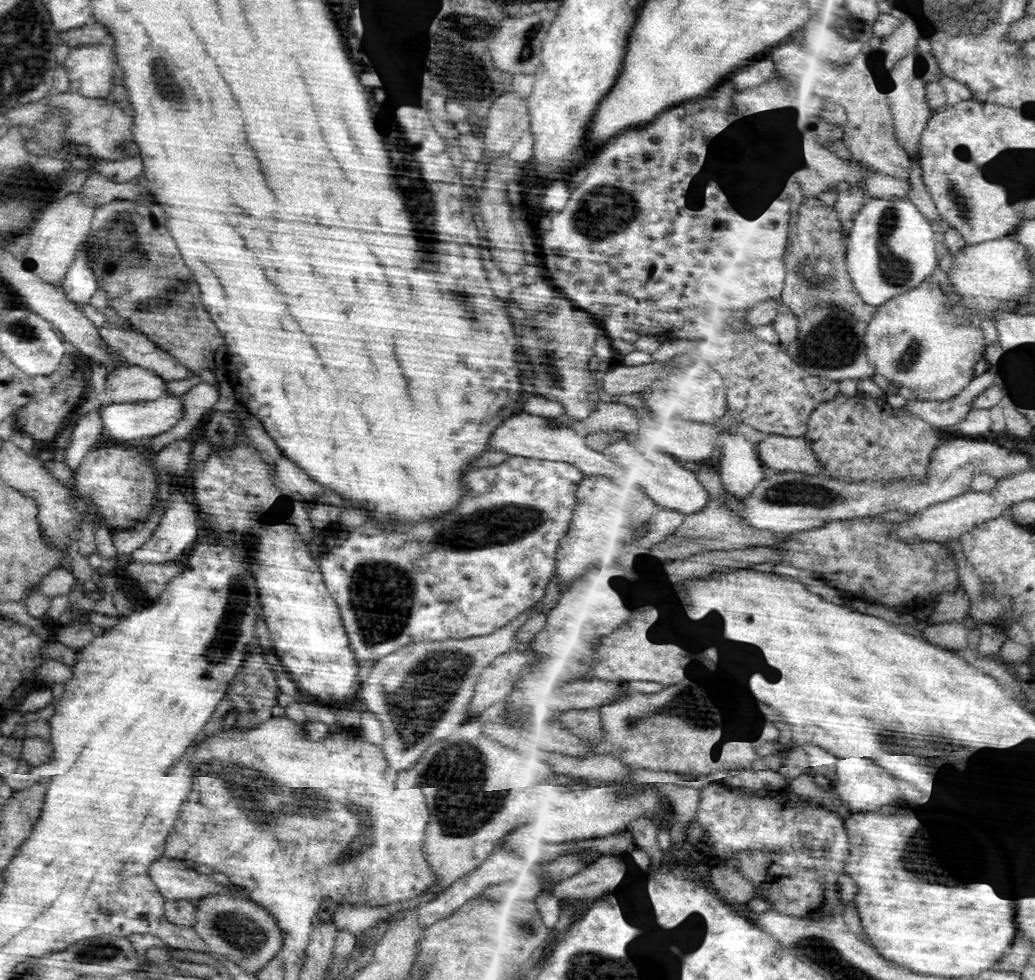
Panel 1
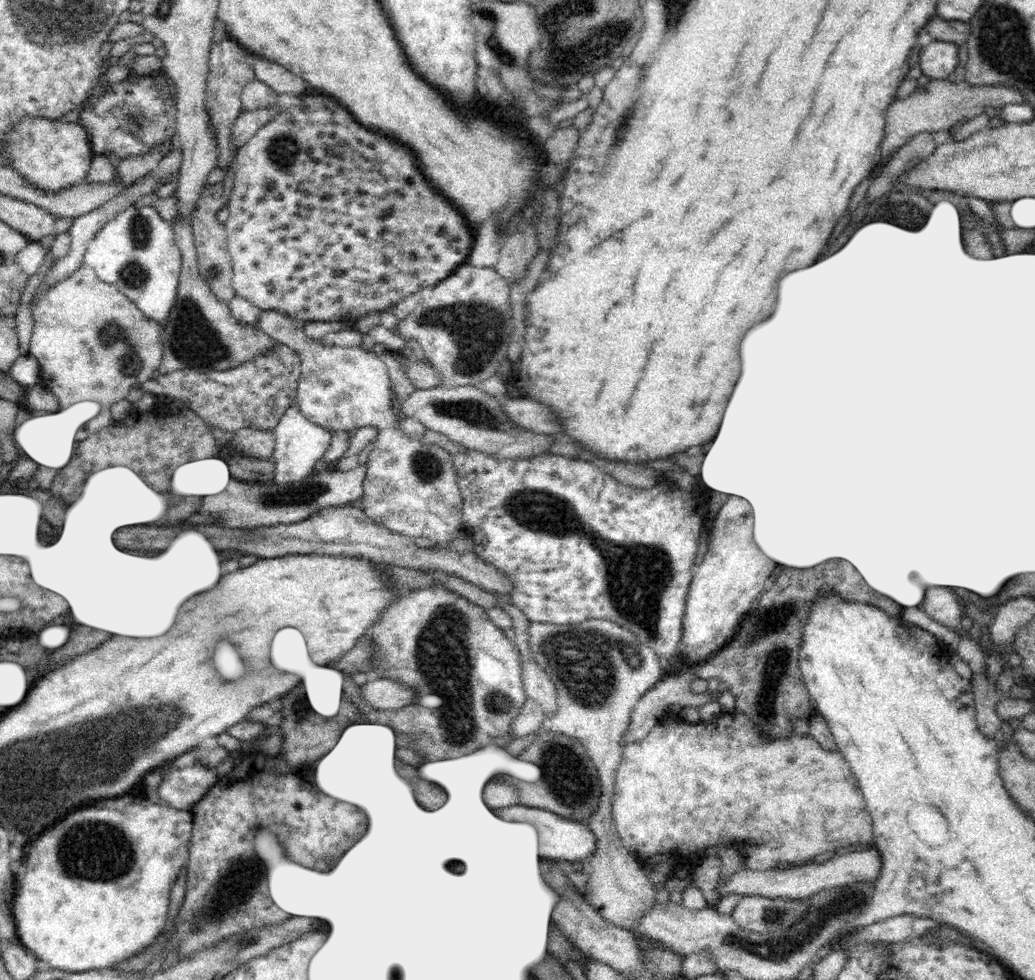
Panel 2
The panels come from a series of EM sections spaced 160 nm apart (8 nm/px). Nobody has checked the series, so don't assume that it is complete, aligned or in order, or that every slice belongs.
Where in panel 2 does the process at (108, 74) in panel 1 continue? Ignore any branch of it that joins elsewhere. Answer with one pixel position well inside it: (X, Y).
(937, 61)

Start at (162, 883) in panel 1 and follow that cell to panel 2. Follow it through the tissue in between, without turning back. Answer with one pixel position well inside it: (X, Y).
(803, 882)

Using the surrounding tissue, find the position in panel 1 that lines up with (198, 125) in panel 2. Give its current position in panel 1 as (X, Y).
(825, 118)

